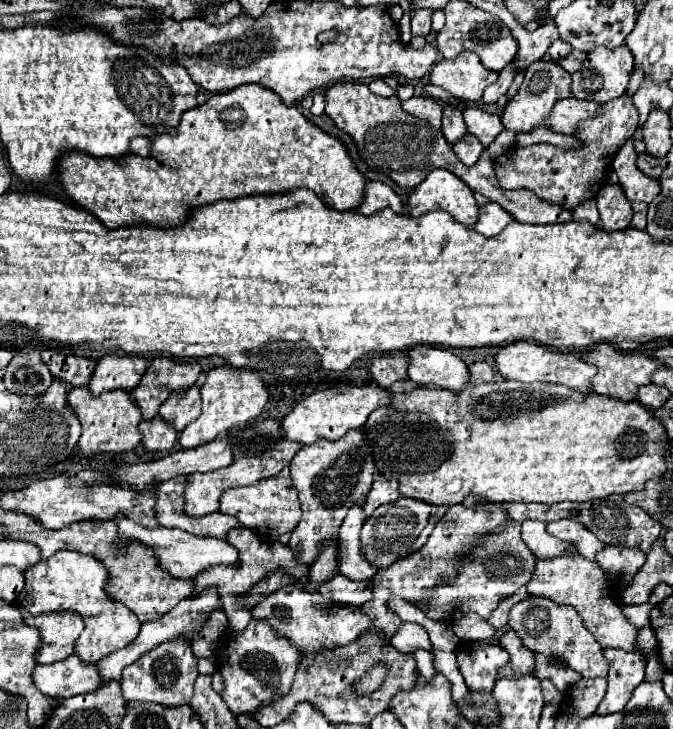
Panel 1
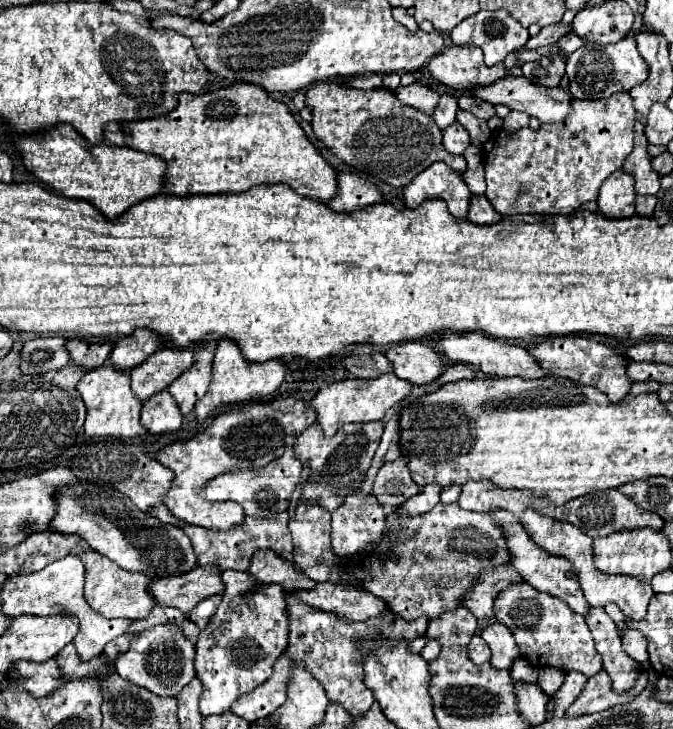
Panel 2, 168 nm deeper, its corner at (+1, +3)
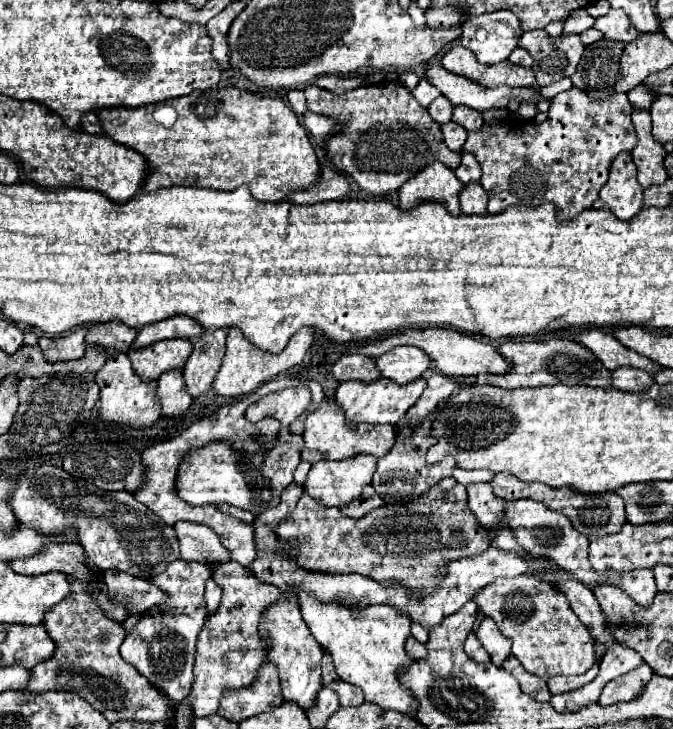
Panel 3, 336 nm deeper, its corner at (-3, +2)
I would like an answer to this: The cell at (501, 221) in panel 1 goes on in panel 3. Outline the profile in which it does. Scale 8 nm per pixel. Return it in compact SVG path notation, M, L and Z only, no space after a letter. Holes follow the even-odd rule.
M468 183L460 193L460 207L464 215L486 215L488 193L480 183Z

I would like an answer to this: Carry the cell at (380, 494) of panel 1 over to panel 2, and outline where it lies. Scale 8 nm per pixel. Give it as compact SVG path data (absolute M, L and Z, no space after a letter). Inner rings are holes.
M400 456L394 462L384 462L378 470L378 476L374 480L372 492L376 494L378 502L386 508L398 508L412 496L420 494L422 488L412 480L408 470L408 460Z

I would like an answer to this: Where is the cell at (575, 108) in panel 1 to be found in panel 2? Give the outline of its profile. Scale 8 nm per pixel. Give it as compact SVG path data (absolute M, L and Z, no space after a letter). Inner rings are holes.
M506 76L506 78L492 82L490 86L474 86L468 92L484 102L490 102L490 104L504 104L510 110L528 112L530 116L536 116L540 122L560 122L562 118L568 116L568 110L572 104L572 96L564 88L536 86L536 84L528 82L524 76Z

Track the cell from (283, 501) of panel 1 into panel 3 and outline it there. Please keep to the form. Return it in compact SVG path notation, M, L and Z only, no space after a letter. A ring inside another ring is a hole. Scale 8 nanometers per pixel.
M286 427L280 431L276 447L264 455L246 457L238 451L232 451L228 443L210 443L202 449L190 451L184 457L180 465L180 475L176 479L176 491L190 505L228 503L244 511L252 511L252 515L260 515L276 507L280 503L284 487L294 483L294 471L300 465L302 447L304 439L300 435L288 433Z

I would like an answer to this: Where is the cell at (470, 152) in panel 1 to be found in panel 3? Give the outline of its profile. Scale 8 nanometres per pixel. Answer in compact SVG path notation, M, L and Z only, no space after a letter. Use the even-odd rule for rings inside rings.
M448 121L448 123L442 125L442 133L444 133L444 143L446 143L452 151L460 153L462 147L464 147L464 143L466 143L466 135L468 135L468 133L464 131L464 127L460 127L460 125L454 123L454 121Z

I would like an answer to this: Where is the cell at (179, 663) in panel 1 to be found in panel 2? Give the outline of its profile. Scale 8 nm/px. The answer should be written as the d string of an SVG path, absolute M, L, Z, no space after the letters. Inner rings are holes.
M172 622L150 626L132 638L126 652L118 654L114 668L124 680L146 688L156 696L176 696L196 676L194 644L182 634L182 628Z

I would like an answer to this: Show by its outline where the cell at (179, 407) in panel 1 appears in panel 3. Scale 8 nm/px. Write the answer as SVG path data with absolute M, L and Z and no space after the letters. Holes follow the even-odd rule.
M216 329L206 331L198 341L194 341L194 351L184 365L184 385L192 399L202 397L212 387L212 381L222 367L226 335L224 329Z

